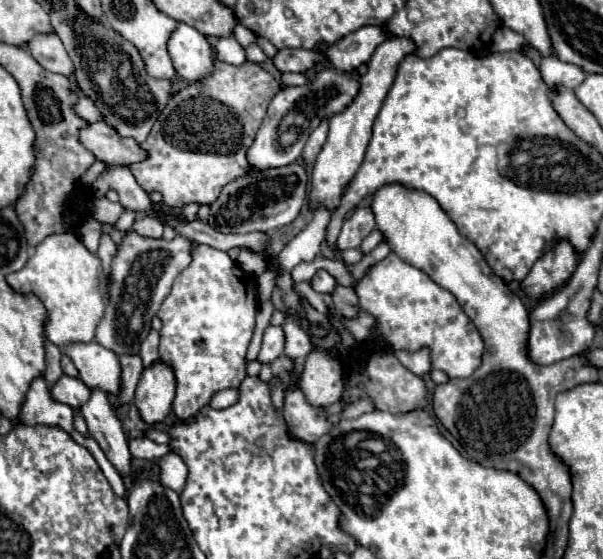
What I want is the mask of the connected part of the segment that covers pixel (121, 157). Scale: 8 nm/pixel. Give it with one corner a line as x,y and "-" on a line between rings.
91,122
79,134
81,144
105,164
129,166
145,158
145,150
133,138
121,138
105,122

